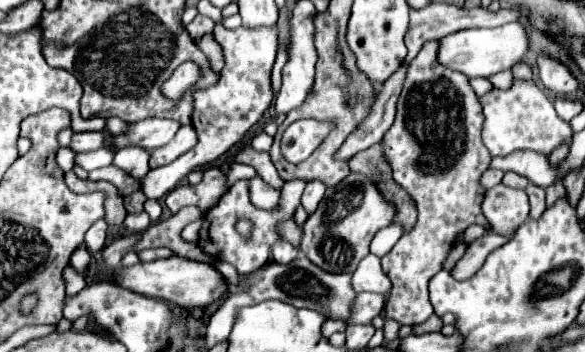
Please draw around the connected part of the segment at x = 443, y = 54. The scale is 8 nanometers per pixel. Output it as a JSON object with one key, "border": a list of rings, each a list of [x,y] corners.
{"border":[[[506,23],[494,29],[464,29],[456,31],[454,35],[442,37],[438,41],[438,63],[442,63],[442,67],[452,67],[452,71],[462,71],[468,77],[490,77],[522,61],[526,51],[528,51],[528,35],[524,25]]]}

